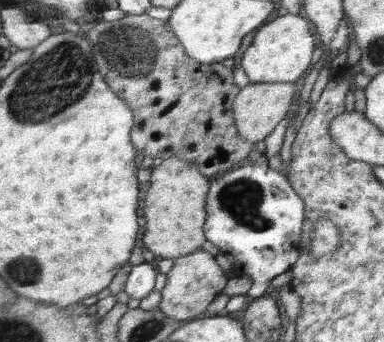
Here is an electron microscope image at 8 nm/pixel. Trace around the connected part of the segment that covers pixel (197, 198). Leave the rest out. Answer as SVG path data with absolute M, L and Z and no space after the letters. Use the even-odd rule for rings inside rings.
M171 157L158 161L152 169L151 179L151 191L147 195L147 247L157 253L157 259L169 258L175 261L192 254L205 243L203 225L207 222L209 177L203 173L199 175L195 163L189 163L182 157Z

